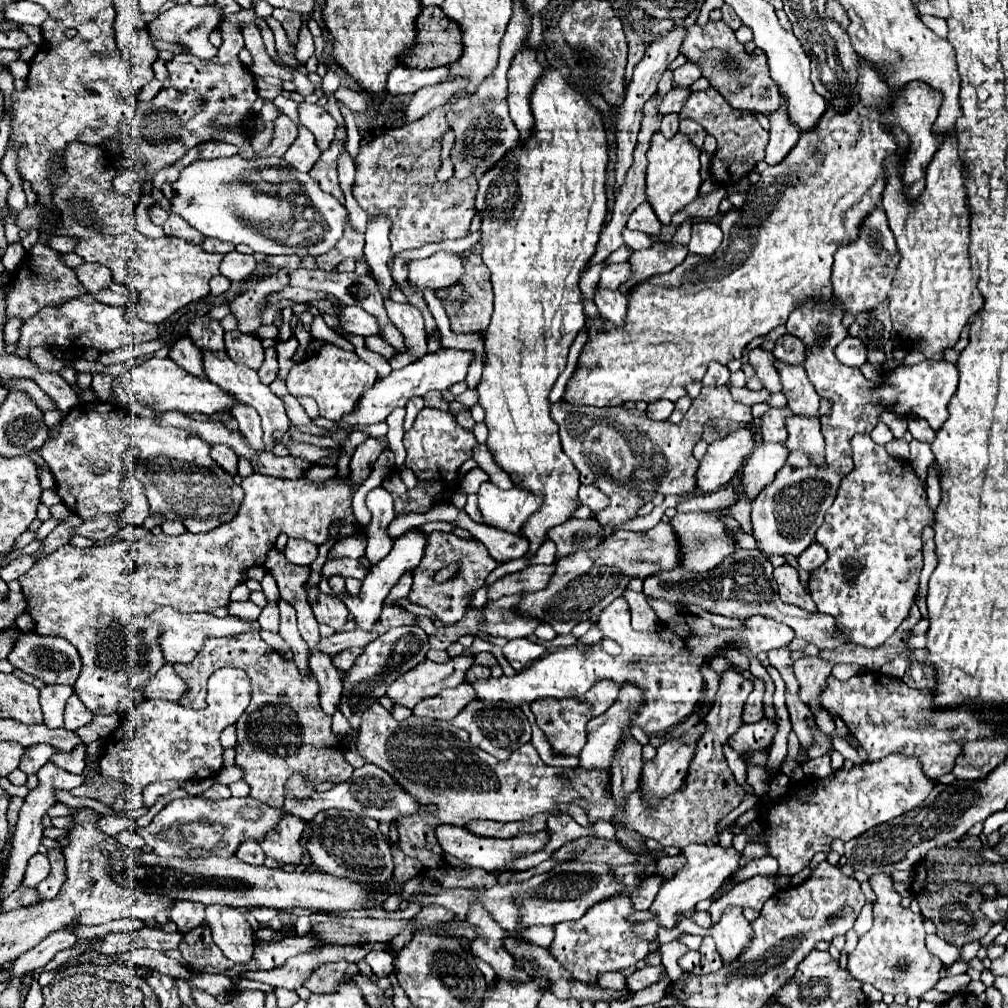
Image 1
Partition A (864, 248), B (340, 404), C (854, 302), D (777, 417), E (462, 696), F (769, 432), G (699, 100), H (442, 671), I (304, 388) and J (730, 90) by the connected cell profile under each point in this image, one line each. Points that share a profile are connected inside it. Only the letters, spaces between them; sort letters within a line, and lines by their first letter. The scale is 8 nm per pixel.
A C
B I
D F
E
G
H
J

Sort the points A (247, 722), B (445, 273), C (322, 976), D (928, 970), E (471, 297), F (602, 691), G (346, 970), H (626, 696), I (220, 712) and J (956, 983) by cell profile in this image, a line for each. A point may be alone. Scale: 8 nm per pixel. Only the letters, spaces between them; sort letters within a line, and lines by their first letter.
A
B
C G
D
E
F
H
I
J

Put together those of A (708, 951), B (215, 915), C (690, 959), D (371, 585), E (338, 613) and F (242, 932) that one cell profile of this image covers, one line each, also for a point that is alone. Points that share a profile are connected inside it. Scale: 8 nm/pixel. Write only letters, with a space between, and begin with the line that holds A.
A
B F
C
D
E

